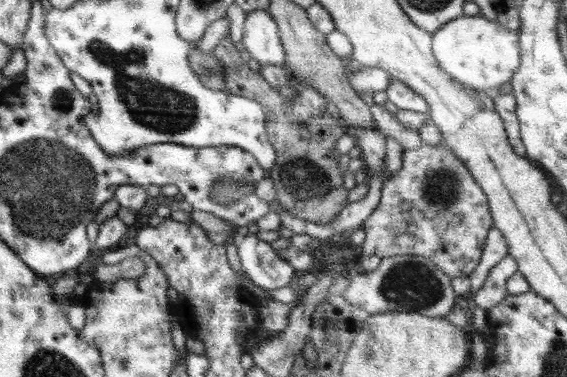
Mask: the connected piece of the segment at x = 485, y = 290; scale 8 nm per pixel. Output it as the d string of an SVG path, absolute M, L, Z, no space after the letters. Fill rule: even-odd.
M506 255L506 258L503 258L490 270L484 284L472 295L470 303L480 306L484 310L492 308L509 295L505 284L517 270L516 260L510 255Z

